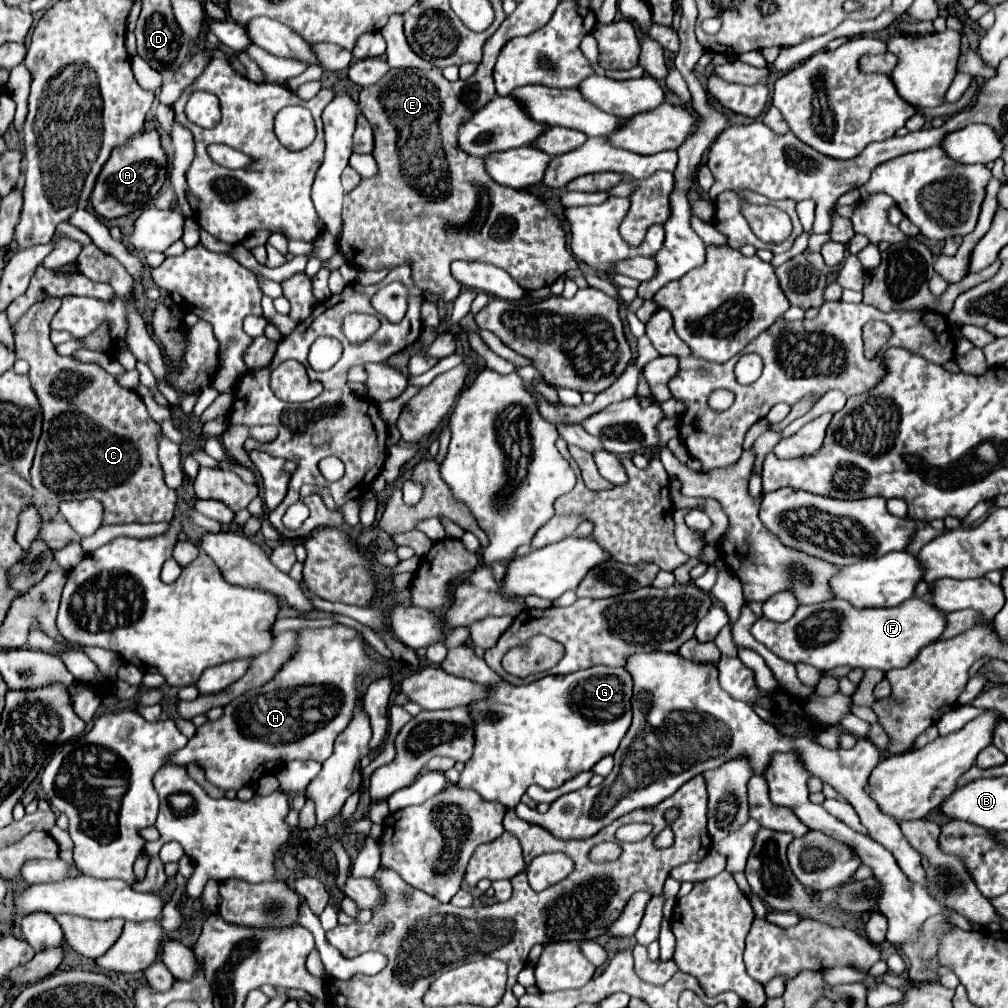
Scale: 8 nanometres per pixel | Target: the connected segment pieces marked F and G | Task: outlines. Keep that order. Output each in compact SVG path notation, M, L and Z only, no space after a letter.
M910 598L898 608L854 608L846 600L828 600L822 604L812 604L812 606L798 606L796 614L788 622L770 622L766 618L760 618L752 626L752 636L762 642L766 648L770 648L776 656L784 658L786 662L798 664L806 662L816 666L818 670L832 670L838 666L848 666L848 668L876 668L882 672L888 672L892 668L904 668L908 666L918 652L940 640L942 632L946 628L946 614L940 612L932 602L922 600L922 598Z
M458 646L448 652L442 668L454 676L468 678L472 682L490 684L492 692L486 700L470 704L472 718L476 722L476 746L474 756L466 762L460 774L460 788L472 788L484 800L500 802L506 808L514 808L530 784L538 784L546 790L562 786L572 776L592 770L594 764L606 754L614 754L622 736L626 736L632 720L632 676L626 668L592 666L588 670L578 670L566 676L544 676L526 686L512 686L494 674L488 664L478 658L472 648Z

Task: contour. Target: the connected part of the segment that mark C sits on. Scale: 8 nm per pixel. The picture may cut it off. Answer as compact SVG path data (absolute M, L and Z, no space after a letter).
M46 298L34 304L14 324L14 350L18 358L28 360L30 380L40 398L44 410L44 426L38 442L38 450L32 464L32 486L44 500L72 500L72 498L96 498L104 504L104 524L128 524L128 522L168 522L174 518L178 504L176 490L168 488L162 476L162 464L158 460L158 432L160 424L154 422L142 402L142 398L128 388L122 388L112 374L94 362L80 362L74 356L56 354L50 342L48 322L58 312L62 300Z

